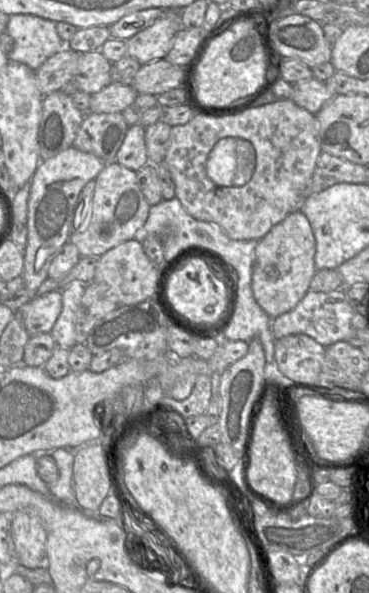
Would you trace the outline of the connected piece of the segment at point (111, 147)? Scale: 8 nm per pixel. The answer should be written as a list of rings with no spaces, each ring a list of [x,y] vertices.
[[[122,112],[88,113],[73,146],[107,162],[115,161],[129,128]]]

